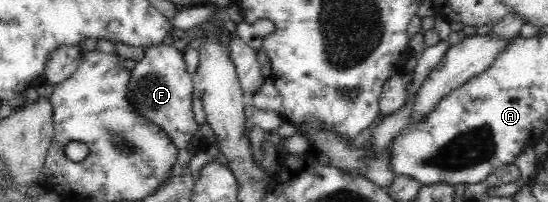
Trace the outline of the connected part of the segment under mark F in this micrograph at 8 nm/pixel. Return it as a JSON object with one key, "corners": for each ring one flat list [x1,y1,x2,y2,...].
{"corners":[[160,44,144,50,144,57,130,71,126,100,131,110,160,127,174,147,188,151,191,157,198,155,207,140,193,112,193,78,187,71,184,52,172,45]]}

